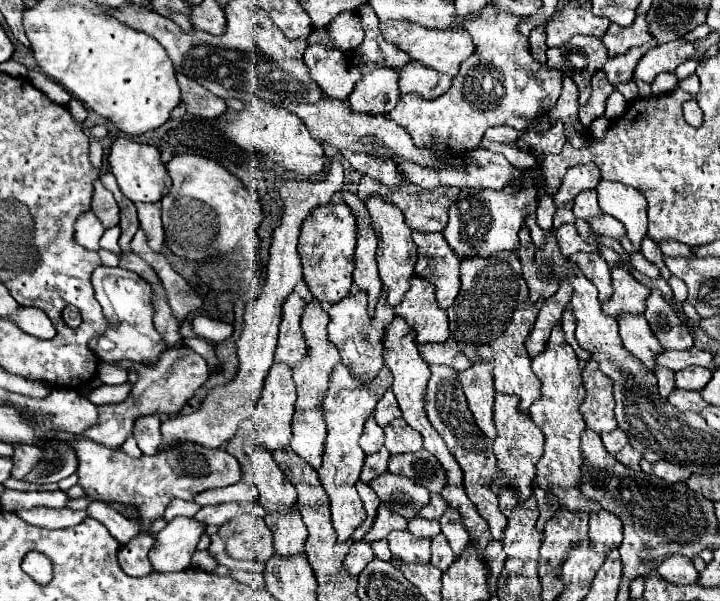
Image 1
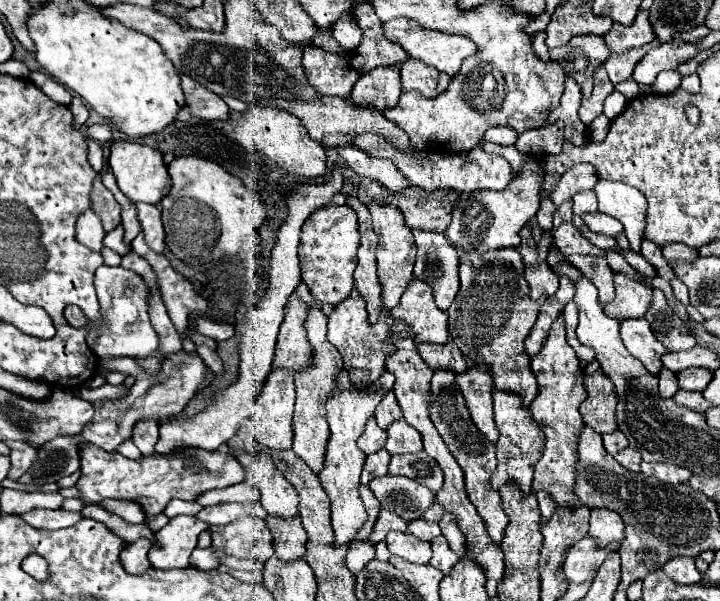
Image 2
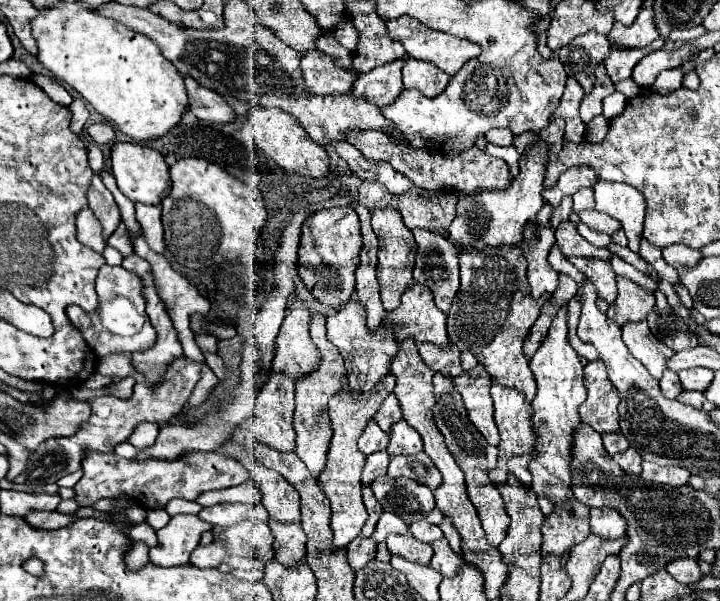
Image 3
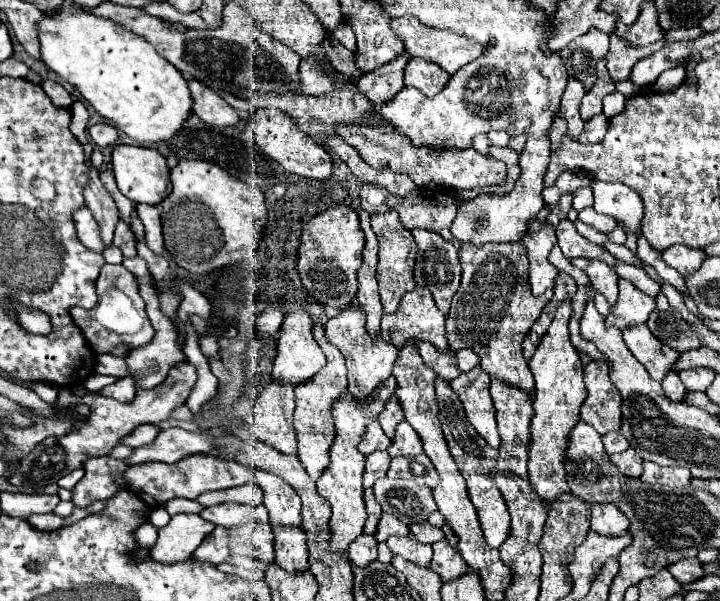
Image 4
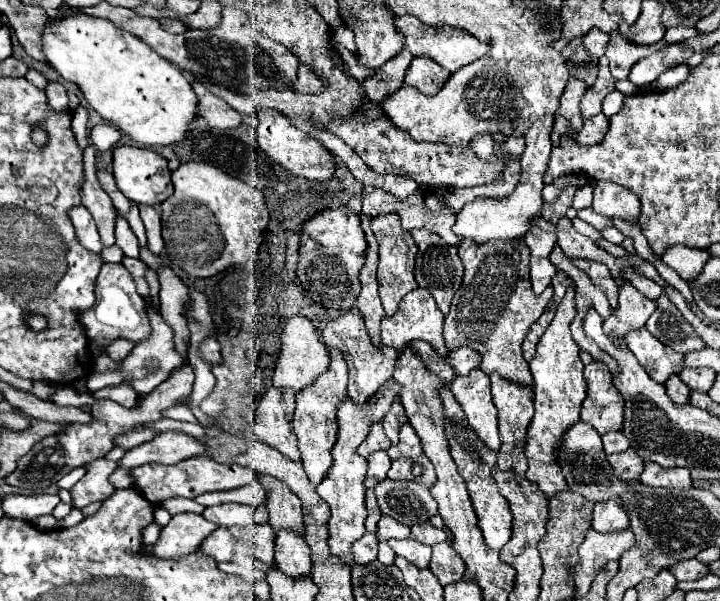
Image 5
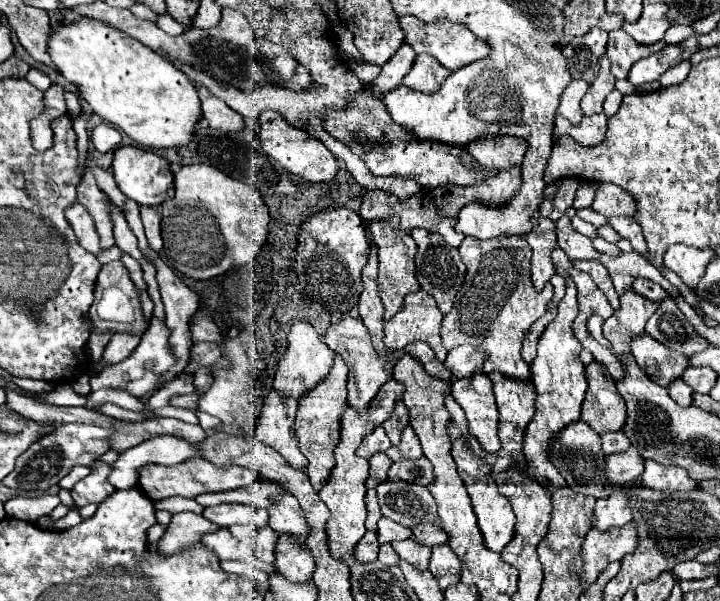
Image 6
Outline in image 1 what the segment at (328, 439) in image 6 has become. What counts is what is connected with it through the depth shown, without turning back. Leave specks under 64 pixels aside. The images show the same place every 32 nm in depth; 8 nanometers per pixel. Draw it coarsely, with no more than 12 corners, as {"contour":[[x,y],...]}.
{"contour":[[306,306],[308,356],[292,370],[298,400],[290,448],[316,470],[326,442],[324,396],[342,362],[328,314]]}

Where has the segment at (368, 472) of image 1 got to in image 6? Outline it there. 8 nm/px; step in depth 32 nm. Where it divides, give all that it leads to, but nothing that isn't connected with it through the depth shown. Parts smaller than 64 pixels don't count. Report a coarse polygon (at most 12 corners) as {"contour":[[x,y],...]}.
{"contour":[[382,452],[370,458],[366,486],[386,482],[392,460]]}

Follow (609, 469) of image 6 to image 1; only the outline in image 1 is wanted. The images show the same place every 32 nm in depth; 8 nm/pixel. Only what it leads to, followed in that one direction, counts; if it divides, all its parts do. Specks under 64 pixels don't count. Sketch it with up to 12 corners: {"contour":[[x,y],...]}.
{"contour":[[622,448],[616,460],[630,470],[640,470],[640,452]]}

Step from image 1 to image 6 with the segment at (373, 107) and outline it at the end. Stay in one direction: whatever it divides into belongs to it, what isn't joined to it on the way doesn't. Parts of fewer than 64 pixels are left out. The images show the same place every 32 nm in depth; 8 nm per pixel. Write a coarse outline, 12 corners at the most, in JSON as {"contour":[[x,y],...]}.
{"contour":[[402,48],[382,66],[374,82],[374,94],[400,86],[410,72],[414,50]]}

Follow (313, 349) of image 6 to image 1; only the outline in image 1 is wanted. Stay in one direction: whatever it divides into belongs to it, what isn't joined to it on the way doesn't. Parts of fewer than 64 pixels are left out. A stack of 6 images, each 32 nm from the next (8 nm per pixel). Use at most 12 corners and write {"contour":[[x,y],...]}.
{"contour":[[290,294],[274,362],[298,366],[306,358],[300,318],[306,302]]}

